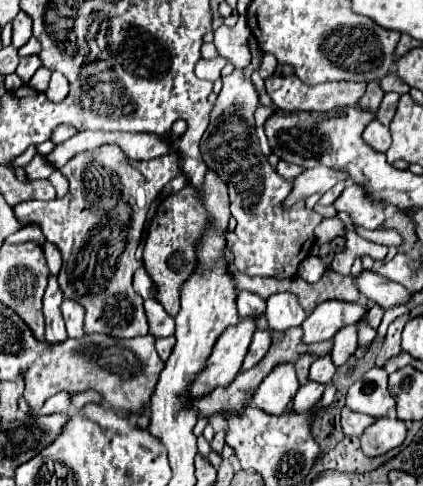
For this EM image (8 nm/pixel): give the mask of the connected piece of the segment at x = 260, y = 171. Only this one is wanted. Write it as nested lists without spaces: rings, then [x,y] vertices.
[[[234,70],[230,76],[222,78],[224,86],[218,94],[216,104],[212,106],[210,112],[210,124],[206,134],[202,136],[200,142],[200,152],[210,170],[214,170],[226,184],[230,192],[230,210],[232,216],[238,220],[236,226],[236,242],[230,246],[230,252],[234,256],[232,266],[234,270],[246,274],[246,276],[262,276],[262,278],[294,278],[298,274],[300,262],[308,256],[310,248],[314,246],[314,228],[320,224],[322,216],[316,214],[314,210],[308,210],[304,206],[304,200],[290,206],[290,210],[282,210],[282,202],[286,194],[290,194],[292,182],[278,176],[276,170],[270,166],[268,158],[260,152],[258,146],[258,136],[256,136],[256,122],[254,122],[254,112],[260,104],[258,100],[258,90],[254,88],[252,80],[244,76],[242,70]]]

